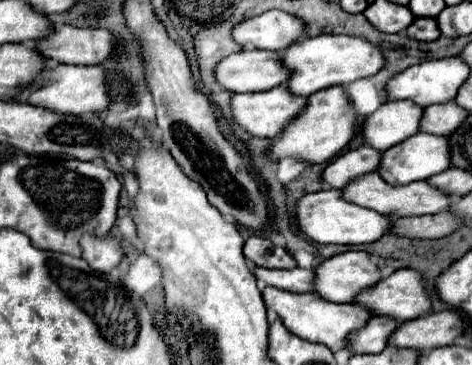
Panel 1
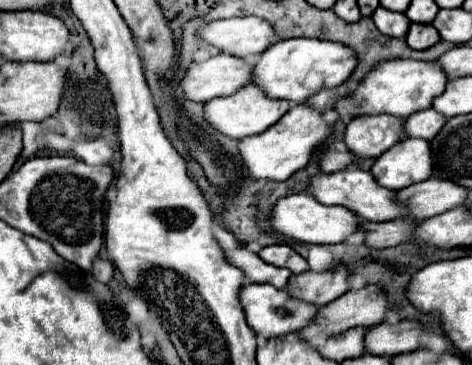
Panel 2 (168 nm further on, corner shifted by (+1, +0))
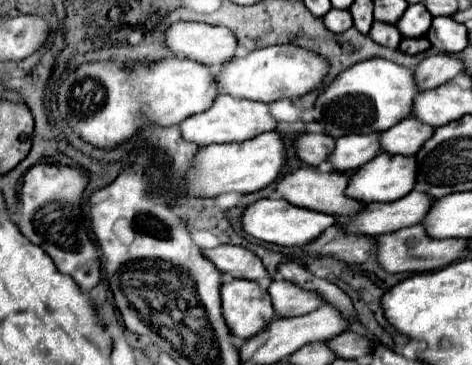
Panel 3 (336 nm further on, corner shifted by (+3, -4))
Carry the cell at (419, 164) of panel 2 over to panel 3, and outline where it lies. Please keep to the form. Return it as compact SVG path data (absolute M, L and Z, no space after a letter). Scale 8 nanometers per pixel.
M380 153L376 155L376 159L372 159L372 163L366 163L364 167L356 169L350 179L348 179L348 187L346 187L346 195L350 199L356 201L396 201L404 195L408 195L408 191L414 189L416 183L416 161L414 157L406 157L406 155L386 155Z

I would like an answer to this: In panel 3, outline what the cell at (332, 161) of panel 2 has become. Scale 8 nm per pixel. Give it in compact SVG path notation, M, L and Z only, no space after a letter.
M298 133L294 139L294 147L300 161L318 167L326 161L328 153L334 149L334 139L322 133Z

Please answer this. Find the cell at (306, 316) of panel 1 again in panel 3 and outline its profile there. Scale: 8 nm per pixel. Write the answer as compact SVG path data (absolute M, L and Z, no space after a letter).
M232 279L222 283L222 315L230 333L240 339L260 333L276 319L270 303L268 291L256 281Z

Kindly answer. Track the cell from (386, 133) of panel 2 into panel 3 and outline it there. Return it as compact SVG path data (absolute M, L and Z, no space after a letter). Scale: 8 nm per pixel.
M378 133L346 135L336 141L334 151L328 155L328 163L338 173L350 173L380 153Z

